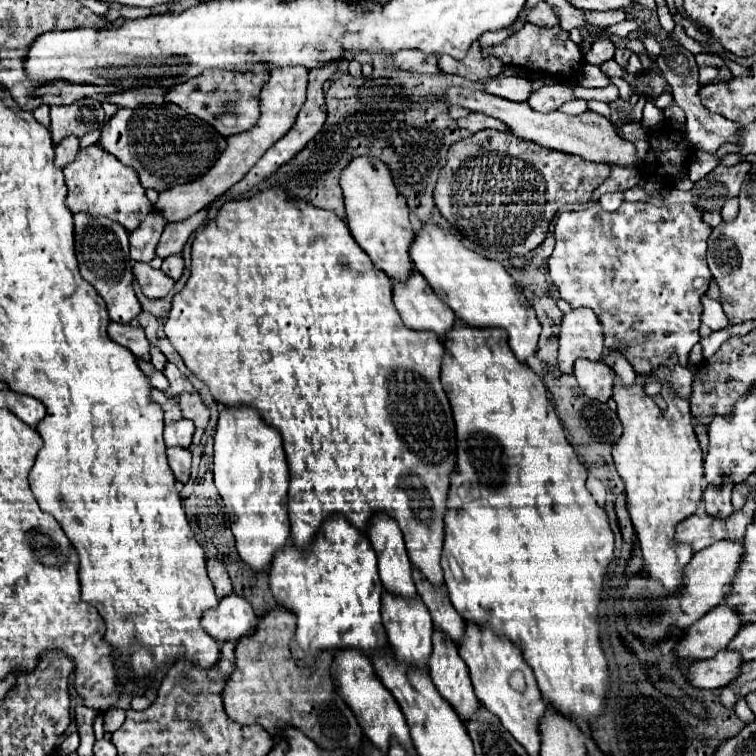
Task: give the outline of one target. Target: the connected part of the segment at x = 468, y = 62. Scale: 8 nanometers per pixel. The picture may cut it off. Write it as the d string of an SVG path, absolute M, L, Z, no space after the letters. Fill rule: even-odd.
M474 42L468 50L468 56L464 60L454 60L450 56L440 56L438 66L444 74L458 74L474 82L486 82L490 78L496 78L502 74L504 64L496 56L484 56L480 50L480 44Z

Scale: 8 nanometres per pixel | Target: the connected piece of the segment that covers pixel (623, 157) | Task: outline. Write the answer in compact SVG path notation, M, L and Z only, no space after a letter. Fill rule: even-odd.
M448 88L444 98L450 104L460 104L460 106L468 108L470 112L482 112L482 114L498 118L510 128L510 132L514 136L524 138L524 140L532 140L544 148L560 150L566 154L576 154L576 156L582 156L584 160L590 160L590 162L638 166L636 148L618 136L618 132L614 130L614 126L608 118L604 118L592 110L588 110L580 116L570 116L570 114L562 114L562 112L542 114L542 112L532 110L526 102L518 104L518 102L510 102L510 100L504 100L504 98L488 94L488 92L474 92L468 88Z

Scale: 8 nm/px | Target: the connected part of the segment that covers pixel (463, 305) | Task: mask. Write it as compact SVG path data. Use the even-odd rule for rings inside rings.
M424 224L410 246L410 258L416 270L428 280L438 298L448 304L454 314L472 326L500 326L508 332L508 342L518 360L526 360L538 348L540 322L522 294L522 288L512 280L506 268L488 260L474 250L468 250L454 234L434 224Z

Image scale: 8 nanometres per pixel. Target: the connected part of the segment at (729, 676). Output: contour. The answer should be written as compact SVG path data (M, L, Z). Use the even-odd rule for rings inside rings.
M722 650L714 658L694 662L684 674L690 686L702 690L716 690L730 684L740 674L740 654Z

